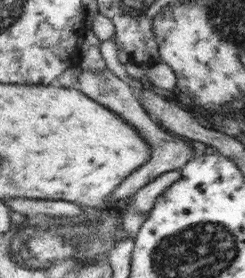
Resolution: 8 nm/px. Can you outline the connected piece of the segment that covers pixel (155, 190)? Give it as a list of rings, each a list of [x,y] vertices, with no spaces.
[[[182,169],[165,173],[158,179],[155,179],[150,185],[141,189],[134,199],[125,203],[125,207],[140,213],[151,213],[154,206],[158,203],[158,198],[161,198],[170,187],[182,179]]]

